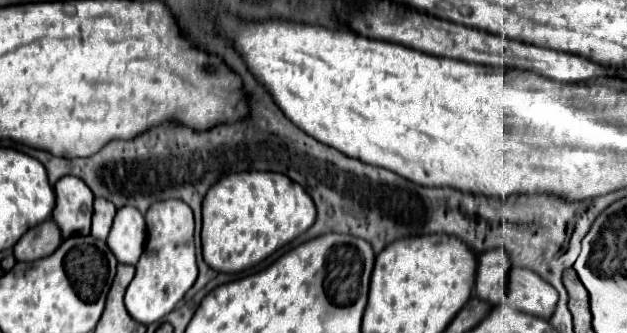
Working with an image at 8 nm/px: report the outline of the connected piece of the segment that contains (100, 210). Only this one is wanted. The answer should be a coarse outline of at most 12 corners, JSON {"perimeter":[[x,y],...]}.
{"perimeter":[[102,197],[93,201],[91,235],[107,239],[115,205]]}

